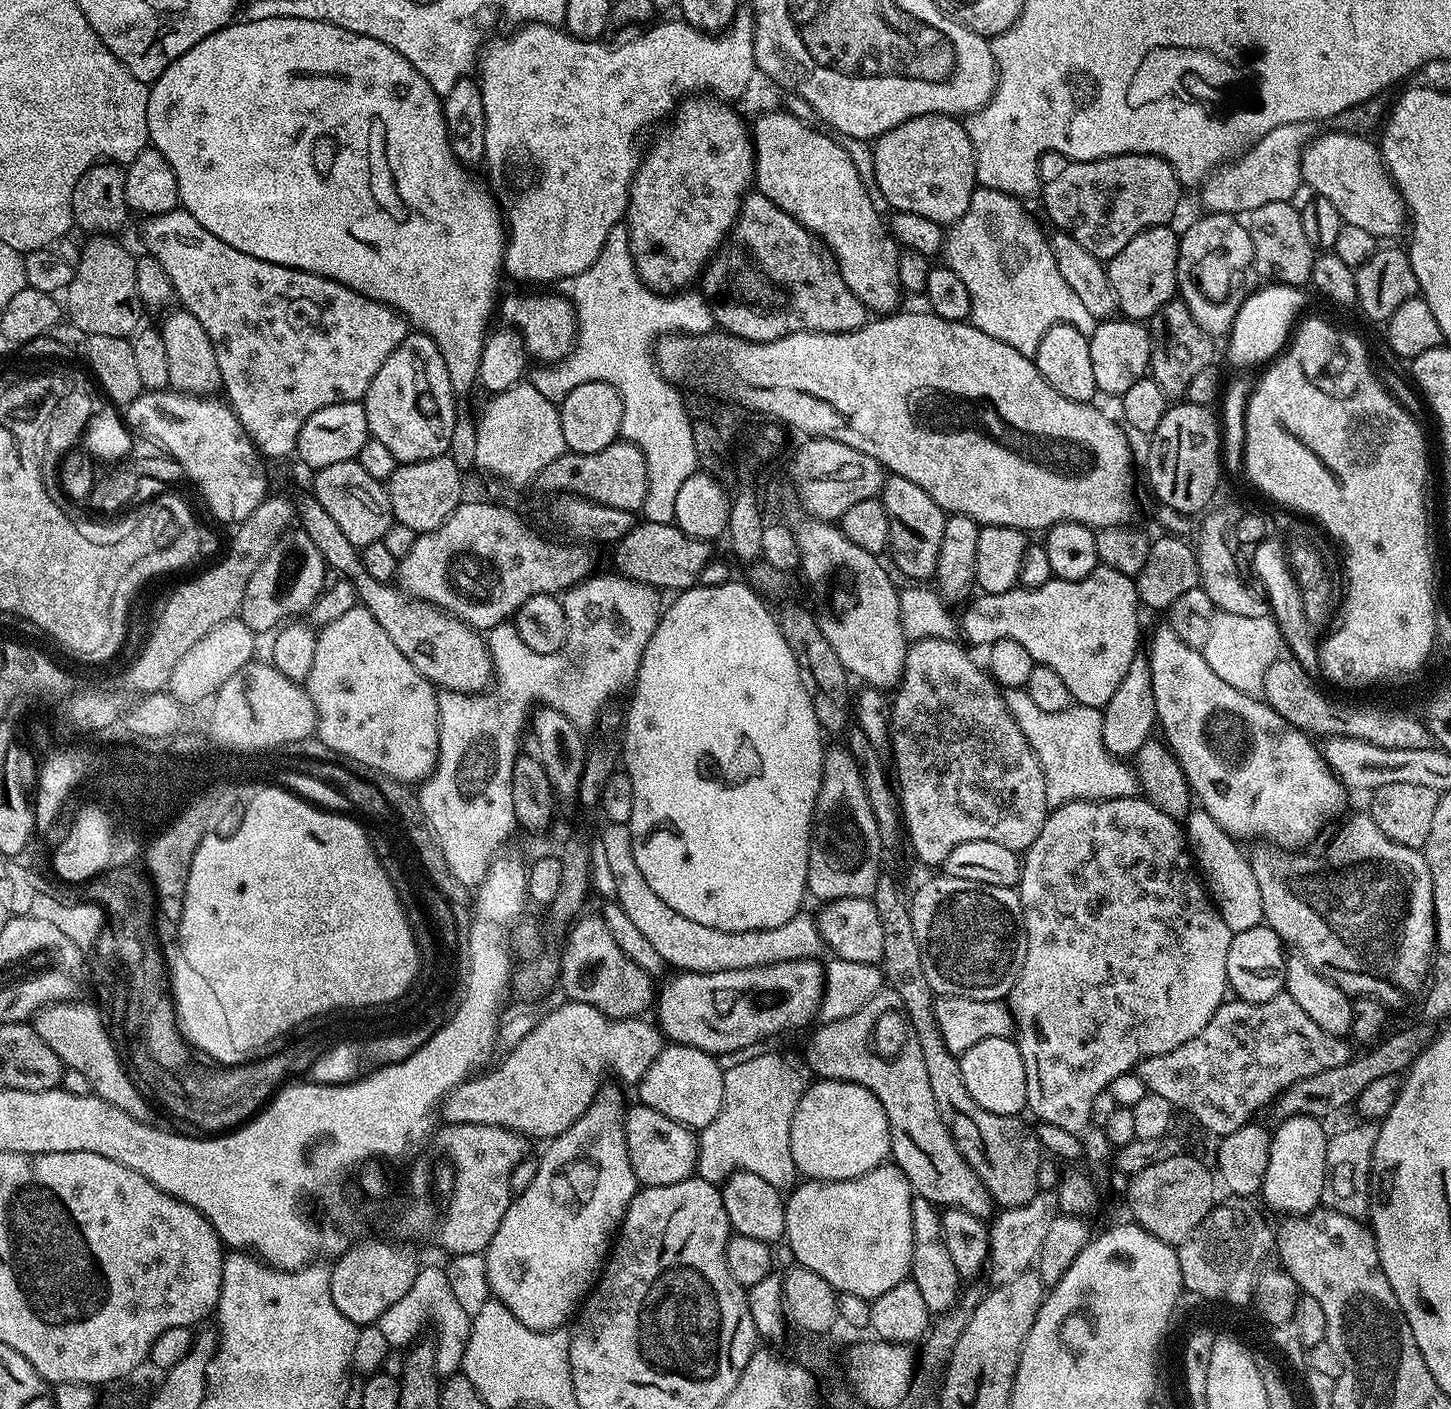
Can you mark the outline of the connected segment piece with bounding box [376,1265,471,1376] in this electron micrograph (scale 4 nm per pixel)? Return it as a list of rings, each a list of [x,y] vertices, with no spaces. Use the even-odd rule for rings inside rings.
[[[423,1265],[410,1290],[381,1314],[376,1326],[382,1331],[389,1349],[404,1350],[419,1339],[422,1328],[430,1319],[433,1320],[437,1332],[437,1336],[434,1336],[437,1373],[442,1376],[455,1375],[463,1367],[465,1344],[469,1340],[471,1330],[471,1317],[454,1298],[447,1269],[443,1265]]]

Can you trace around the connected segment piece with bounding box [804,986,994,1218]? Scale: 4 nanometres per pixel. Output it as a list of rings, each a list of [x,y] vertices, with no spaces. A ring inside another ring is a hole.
[[[885,986],[878,990],[878,994],[874,994],[874,998],[870,998],[870,1002],[866,1002],[866,1006],[854,1010],[854,1014],[819,1026],[821,1028],[811,1029],[812,1037],[804,1048],[809,1066],[817,1072],[815,1075],[819,1079],[845,1080],[857,1084],[870,1090],[878,1102],[882,1102],[890,1130],[891,1159],[900,1167],[902,1174],[906,1174],[913,1193],[937,1206],[961,1208],[981,1218],[991,1217],[992,1208],[994,1209],[992,1195],[986,1191],[975,1170],[962,1158],[955,1138],[948,1133],[948,1127],[942,1122],[942,1114],[938,1114],[934,1093],[930,1091],[930,1074],[922,1059],[920,1039],[918,1034],[914,1034],[906,1006],[902,1006],[902,998],[898,998],[892,988]]]

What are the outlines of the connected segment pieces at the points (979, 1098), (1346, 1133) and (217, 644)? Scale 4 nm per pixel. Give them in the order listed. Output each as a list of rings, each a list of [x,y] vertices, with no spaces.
[[[986,1038],[982,1042],[970,1046],[970,1050],[959,1053],[962,1078],[966,1082],[966,1090],[986,1110],[994,1114],[1020,1116],[1027,1109],[1026,1098],[1026,1066],[1022,1062],[1022,1054],[1018,1050],[1015,1039]]]
[[[1359,1122],[1346,1130],[1333,1133],[1326,1150],[1326,1178],[1324,1179],[1321,1205],[1336,1213],[1346,1214],[1355,1220],[1364,1220],[1369,1208],[1369,1174],[1372,1171],[1374,1142],[1379,1127],[1372,1122]]]
[[[233,618],[226,622],[218,622],[210,634],[198,638],[186,654],[182,654],[178,666],[174,666],[174,674],[170,674],[167,691],[181,705],[202,703],[209,696],[214,696],[216,691],[226,682],[226,678],[242,670],[242,666],[253,663],[256,652],[257,633],[246,626],[246,622],[239,618]]]

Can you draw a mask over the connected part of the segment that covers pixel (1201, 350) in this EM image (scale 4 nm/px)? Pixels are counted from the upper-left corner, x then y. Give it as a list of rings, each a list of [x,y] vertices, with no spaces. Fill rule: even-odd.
[[[1174,298],[1160,308],[1150,318],[1148,329],[1154,339],[1149,373],[1158,382],[1164,396],[1170,400],[1179,399],[1187,393],[1194,375],[1211,365],[1213,339],[1198,326],[1189,308],[1179,298]]]

